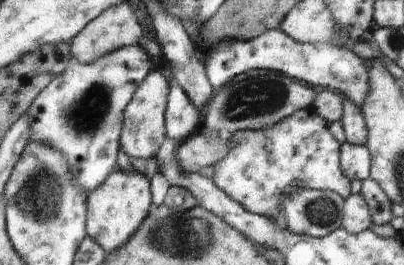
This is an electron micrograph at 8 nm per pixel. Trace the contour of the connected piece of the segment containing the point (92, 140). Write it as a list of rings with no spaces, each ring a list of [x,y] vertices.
[[[142,45],[124,46],[119,50],[111,51],[94,62],[80,63],[74,61],[38,94],[30,104],[29,115],[29,141],[46,142],[58,148],[69,161],[71,170],[77,182],[88,192],[106,181],[117,167],[119,137],[122,131],[124,110],[138,86],[146,75],[150,74],[150,57],[142,49]]]

